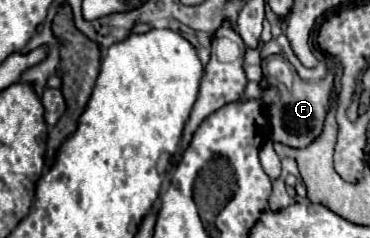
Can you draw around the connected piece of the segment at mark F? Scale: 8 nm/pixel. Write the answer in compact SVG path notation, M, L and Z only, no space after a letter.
M325 76L319 82L303 82L301 78L293 78L293 84L279 86L281 100L269 106L269 120L271 120L271 140L281 142L291 148L305 148L309 146L323 128L323 120L329 108L331 92L333 92L333 76Z

